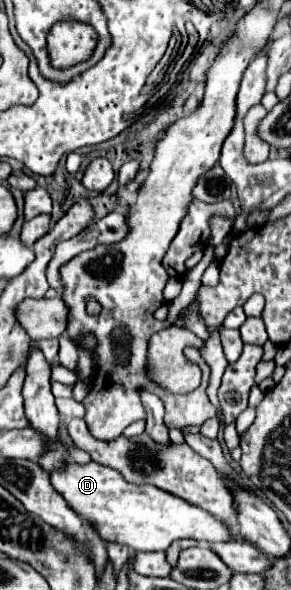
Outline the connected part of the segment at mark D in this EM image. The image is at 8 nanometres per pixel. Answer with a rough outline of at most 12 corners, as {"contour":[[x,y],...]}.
{"contour":[[95,461],[53,487],[103,541],[235,541],[205,509]]}

